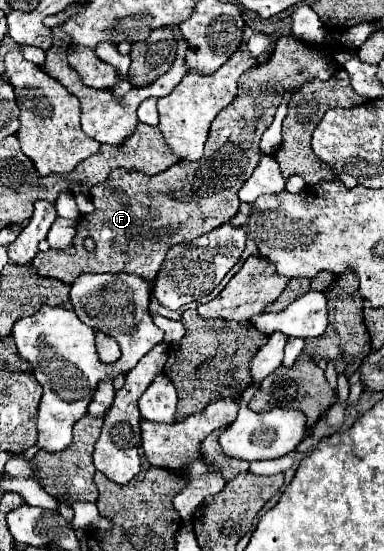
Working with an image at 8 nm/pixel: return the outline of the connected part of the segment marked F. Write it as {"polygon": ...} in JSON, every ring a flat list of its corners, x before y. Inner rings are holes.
{"polygon":[[281,36,267,64,261,68,249,68,241,74,233,104,225,106,211,122,201,160,181,160,155,176,127,172,123,168,113,170,105,182,89,190,95,210,93,214,79,218,73,244,67,250,47,250,33,258,37,274,73,284,81,274,129,272,153,282,169,246,195,240,197,236,229,222,237,214,237,192,261,158,261,134,271,126,283,96,287,92,293,94,301,84,313,78,329,80,333,72,341,70,333,58,341,48,341,44,313,46,295,36],[87,236,95,240,93,252,87,252,83,246,83,238]]}

